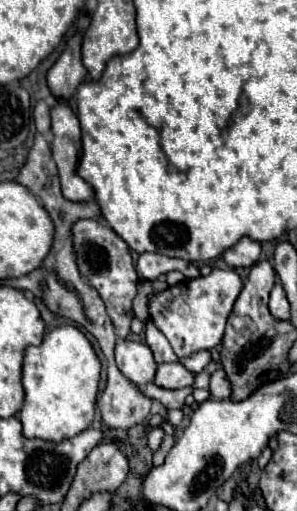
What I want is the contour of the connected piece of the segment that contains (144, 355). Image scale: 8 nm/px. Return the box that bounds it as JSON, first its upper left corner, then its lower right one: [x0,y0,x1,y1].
[116,340,156,386]

